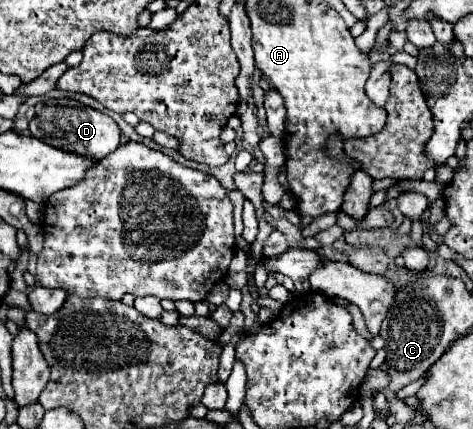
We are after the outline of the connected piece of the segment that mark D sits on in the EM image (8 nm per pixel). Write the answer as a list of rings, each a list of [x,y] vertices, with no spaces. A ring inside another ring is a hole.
[[[45,103],[35,105],[35,117],[29,121],[29,131],[33,137],[51,143],[53,147],[75,151],[81,155],[91,155],[93,159],[103,159],[105,155],[115,151],[119,147],[119,137],[121,137],[117,123],[109,115],[93,107],[71,107],[71,105],[63,107]]]

